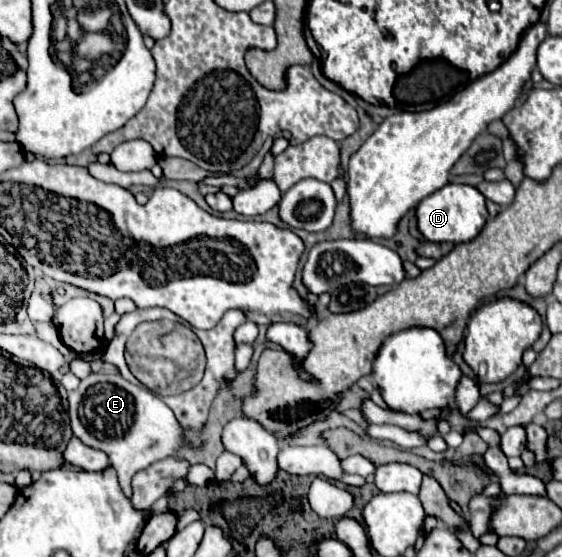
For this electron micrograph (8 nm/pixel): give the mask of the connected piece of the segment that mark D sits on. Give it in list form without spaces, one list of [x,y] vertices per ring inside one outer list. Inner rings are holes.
[[[446,183],[442,189],[434,191],[430,197],[424,197],[416,207],[418,231],[432,243],[438,243],[438,241],[464,243],[464,241],[470,241],[480,233],[486,219],[488,219],[486,199],[472,185]]]

